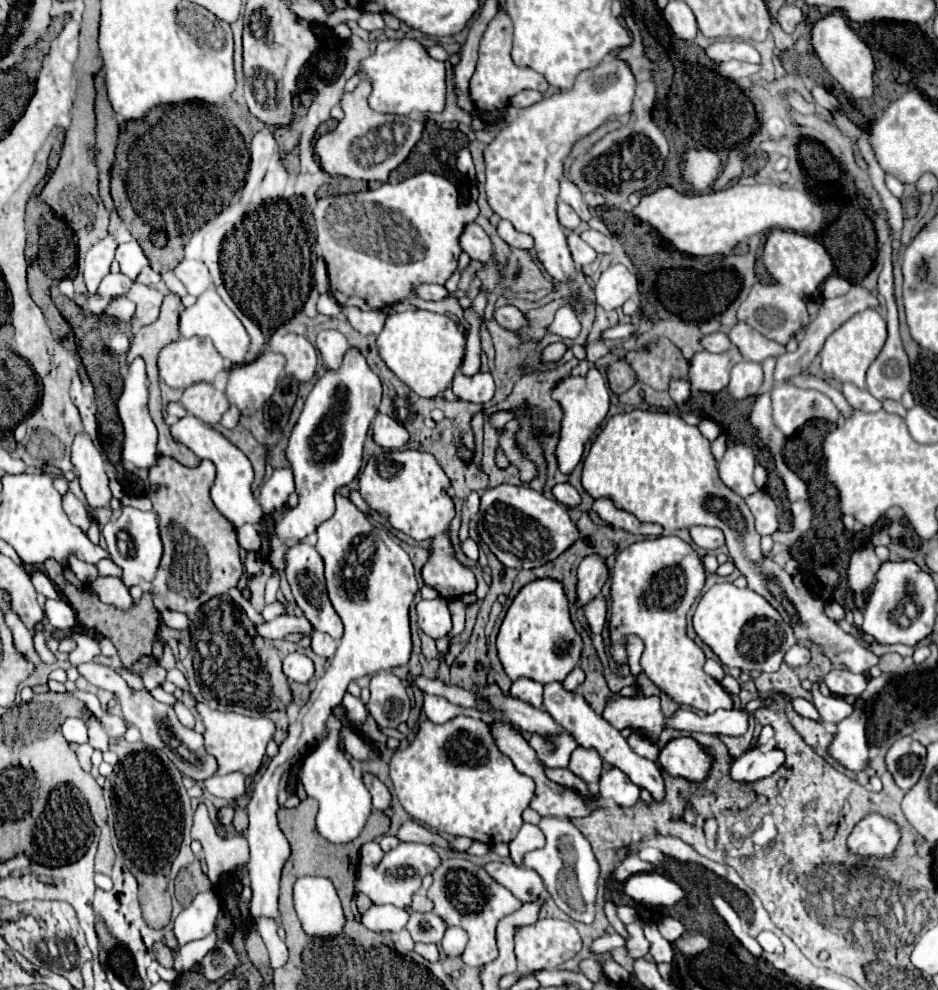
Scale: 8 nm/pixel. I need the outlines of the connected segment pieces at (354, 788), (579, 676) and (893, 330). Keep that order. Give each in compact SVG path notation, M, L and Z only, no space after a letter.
M326 729L326 739L320 741L304 759L300 781L310 797L314 797L320 805L316 815L318 833L330 843L350 843L356 839L372 811L370 793L362 783L362 777L354 775L354 769L346 755L338 751L338 733L336 729Z
M576 667L576 669L562 681L562 685L564 685L566 691L574 691L578 685L582 685L582 681L584 681L584 671L582 671L580 667Z
M880 281L878 291L884 295L886 307L888 307L888 313L886 313L888 339L884 349L880 351L880 355L876 357L876 361L870 365L866 373L866 385L868 385L868 391L880 401L900 399L910 385L912 371L910 371L908 355L904 351L900 333L898 333L898 313L896 313L892 287L888 283L882 285Z

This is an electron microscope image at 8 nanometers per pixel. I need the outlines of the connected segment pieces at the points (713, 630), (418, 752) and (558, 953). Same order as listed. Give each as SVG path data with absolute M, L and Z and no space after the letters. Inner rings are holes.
M718 583L712 589L708 589L702 599L698 601L698 607L692 617L692 625L696 635L714 651L714 655L728 667L738 667L740 671L778 671L782 665L784 653L796 643L796 637L792 633L792 627L780 619L780 613L758 593L744 587L738 589L732 583Z
M458 715L442 725L424 721L414 743L394 753L390 777L402 807L412 819L424 821L442 833L454 837L464 835L486 845L510 843L516 837L522 825L522 811L530 807L534 795L534 781L518 773L514 763L498 751L488 723L468 715ZM452 731L472 731L472 735L480 735L480 739L488 743L488 751L492 751L488 763L484 763L484 767L472 767L472 771L468 771L468 767L452 767L452 763L444 759L444 739L448 739Z
M538 919L534 925L528 927L516 927L514 935L514 955L520 965L528 967L530 971L538 969L554 969L560 963L572 959L582 949L582 939L576 931L576 927L568 921L560 919Z

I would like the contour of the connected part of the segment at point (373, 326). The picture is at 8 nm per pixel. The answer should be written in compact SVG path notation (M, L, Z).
M350 307L344 311L344 315L348 317L350 325L364 335L370 335L370 333L378 335L384 329L384 319L386 319L384 311L362 311L360 313L358 309Z

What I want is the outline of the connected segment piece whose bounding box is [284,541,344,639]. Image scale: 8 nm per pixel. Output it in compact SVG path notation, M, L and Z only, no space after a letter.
M304 541L294 545L294 547L288 547L286 555L284 555L284 563L286 563L284 573L286 573L286 579L290 583L292 595L298 603L298 607L304 611L304 617L312 623L314 631L322 631L322 633L328 633L332 639L340 639L342 631L344 631L342 621L336 615L336 611L328 599L326 583L324 583L324 561L320 559L316 547L308 545Z

